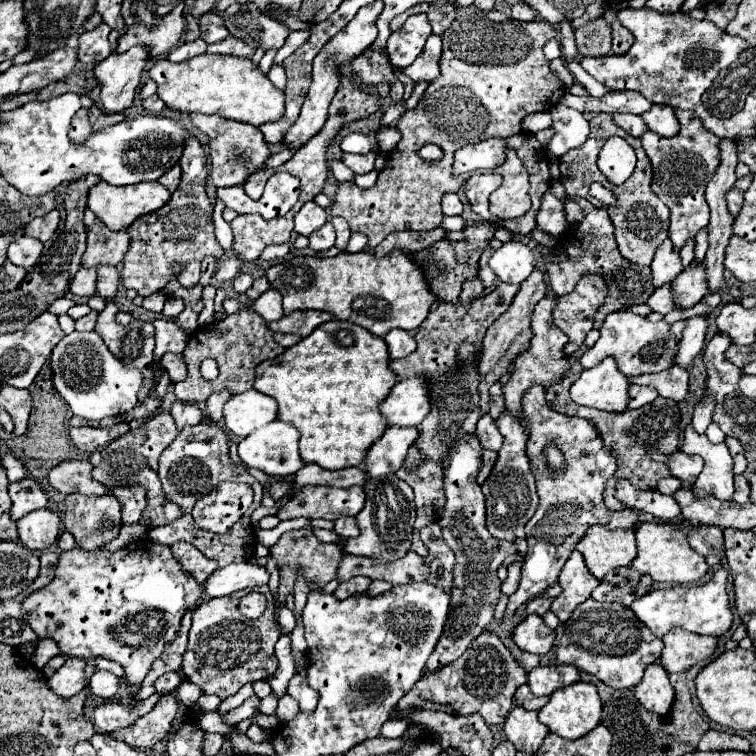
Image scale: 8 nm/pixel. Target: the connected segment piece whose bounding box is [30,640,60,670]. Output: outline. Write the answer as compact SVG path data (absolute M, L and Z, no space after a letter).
M40 640L38 642L38 648L36 648L36 652L34 652L34 656L32 656L32 664L36 666L36 668L44 668L46 666L46 662L52 658L52 656L56 656L56 654L60 654L60 652L56 652L56 644L52 644L52 640Z

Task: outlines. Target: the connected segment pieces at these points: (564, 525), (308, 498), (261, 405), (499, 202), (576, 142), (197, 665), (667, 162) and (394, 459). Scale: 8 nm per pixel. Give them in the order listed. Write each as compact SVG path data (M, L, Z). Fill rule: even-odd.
M532 386L524 394L524 424L530 432L530 442L528 442L528 456L532 464L532 474L536 478L538 486L538 496L540 504L532 520L526 524L526 540L528 540L528 554L522 564L522 580L518 590L508 598L508 606L504 612L504 618L512 618L514 612L530 602L534 596L540 596L548 586L552 586L566 560L570 558L574 546L586 536L586 532L600 524L604 528L630 528L636 524L636 510L620 510L612 512L604 506L604 484L610 476L616 472L616 458L604 448L600 442L600 434L596 428L590 424L590 420L582 418L570 418L558 412L552 412L548 408L548 402L544 398L544 388L542 386ZM548 444L556 444L564 452L566 466L560 474L552 478L552 472L548 468L548 462L544 458L544 450Z
M304 486L292 500L280 510L280 520L290 518L324 518L336 520L340 516L356 516L364 508L362 486L352 488L330 488L330 486Z
M248 390L242 394L234 394L224 406L224 426L246 438L256 428L276 420L278 402L272 396L266 396L258 390Z
M506 148L506 154L506 162L494 170L502 176L503 182L489 197L489 210L500 220L518 218L530 208L528 170L514 148Z
M557 104L550 114L553 120L552 127L555 130L554 138L548 142L548 154L552 158L560 158L568 150L578 148L586 142L590 130L588 120L584 118L582 112Z
M260 586L254 590L246 588L232 596L210 598L194 610L182 668L188 680L198 684L204 694L216 694L220 700L224 700L236 694L248 682L270 678L278 668L278 660L274 656L274 644L280 638L280 628L276 626L274 620L274 598L268 586ZM254 590L258 590L268 598L268 608L258 620L250 620L242 616L238 610L240 598Z
M674 108L674 114L680 120L680 134L672 138L644 134L640 140L648 158L652 160L652 192L670 208L670 240L674 242L674 248L680 250L686 238L696 236L708 224L710 208L704 198L704 188L720 164L720 138L708 132L694 112Z
M388 426L384 436L372 444L372 450L368 450L368 456L364 458L364 472L368 476L386 476L396 472L404 464L406 452L418 434L418 428Z

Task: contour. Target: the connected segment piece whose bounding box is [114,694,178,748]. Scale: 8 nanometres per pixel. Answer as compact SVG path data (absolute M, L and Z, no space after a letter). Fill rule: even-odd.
M162 694L158 704L132 728L122 728L114 732L114 738L120 742L126 742L132 748L152 748L160 740L164 740L170 732L172 720L176 718L178 702L174 694Z

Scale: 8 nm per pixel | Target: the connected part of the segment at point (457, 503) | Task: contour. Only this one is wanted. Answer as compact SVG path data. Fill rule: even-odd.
M466 436L464 442L456 444L450 454L448 468L444 466L444 492L446 492L446 506L440 518L440 526L444 532L446 544L456 554L454 566L454 580L452 580L452 598L450 598L450 612L444 624L442 636L426 662L424 674L432 674L442 666L452 664L470 642L480 636L488 622L492 620L494 606L500 598L500 580L496 570L502 566L506 556L516 554L516 544L496 540L486 530L486 514L484 514L484 494L482 488L476 484L476 474L480 470L482 448L476 436Z

